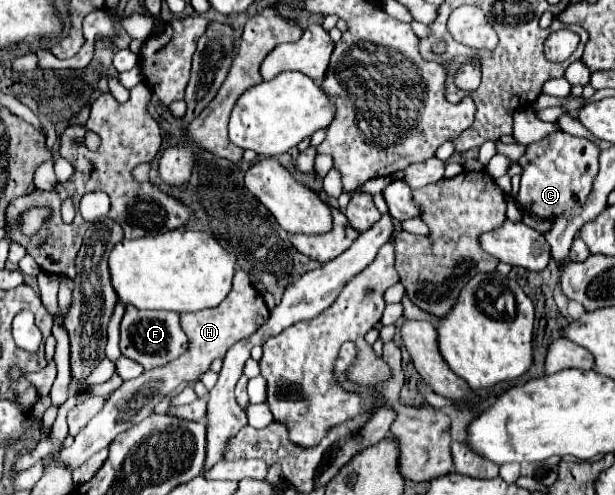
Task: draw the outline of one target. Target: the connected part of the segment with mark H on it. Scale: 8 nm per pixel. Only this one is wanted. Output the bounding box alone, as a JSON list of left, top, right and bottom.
[59,269,269,467]

